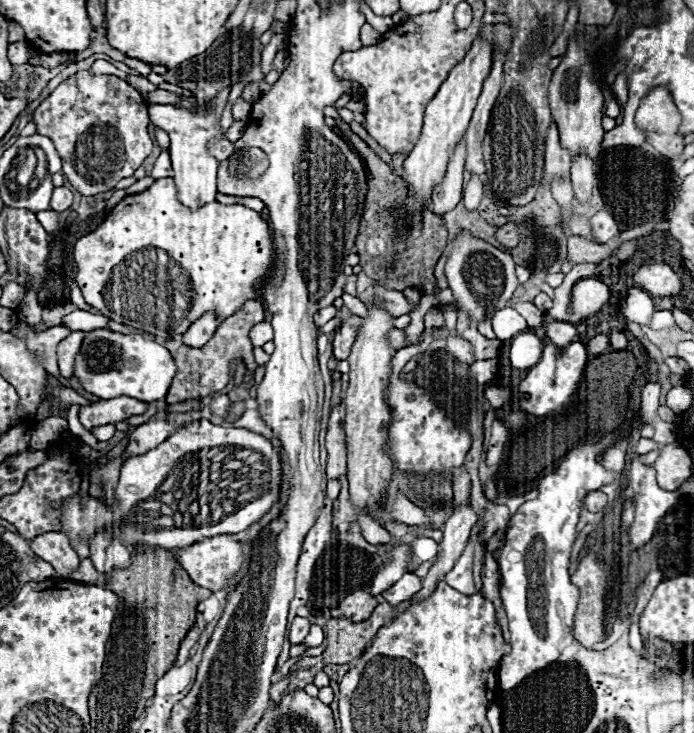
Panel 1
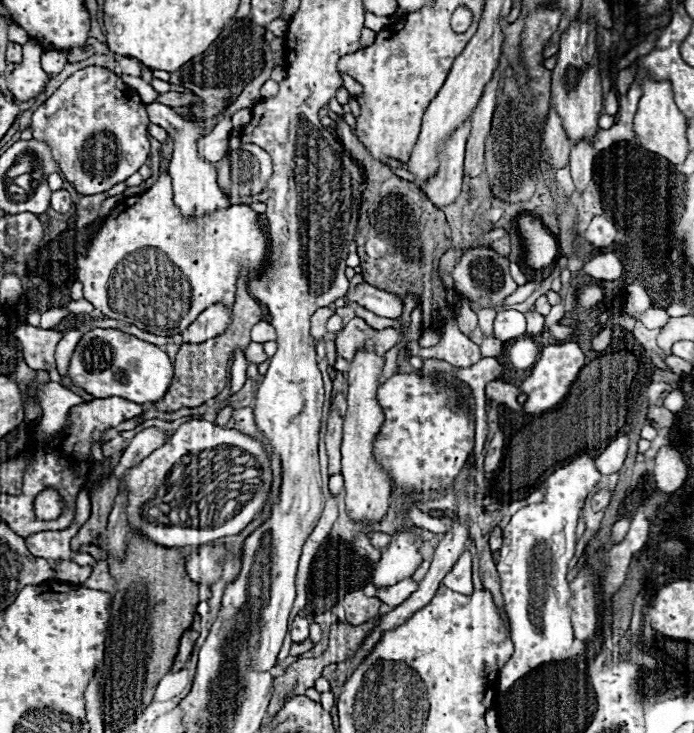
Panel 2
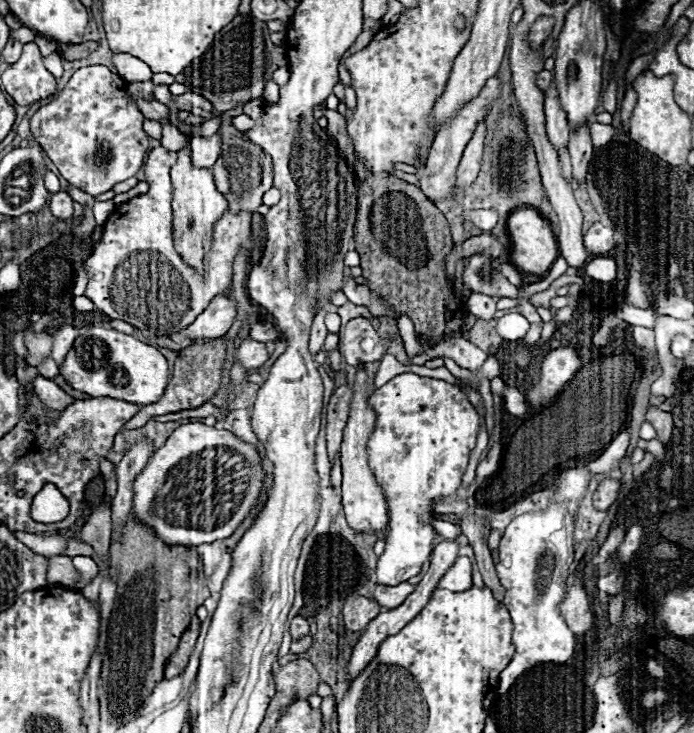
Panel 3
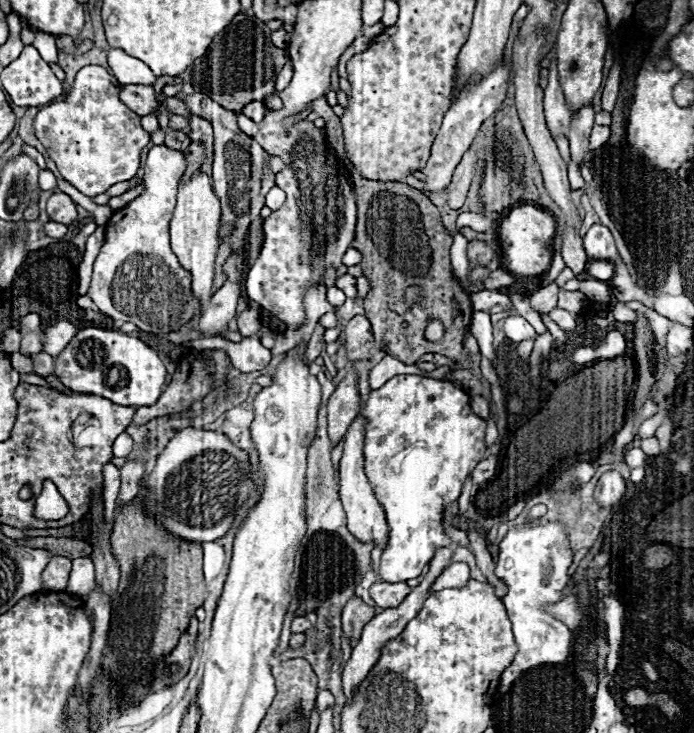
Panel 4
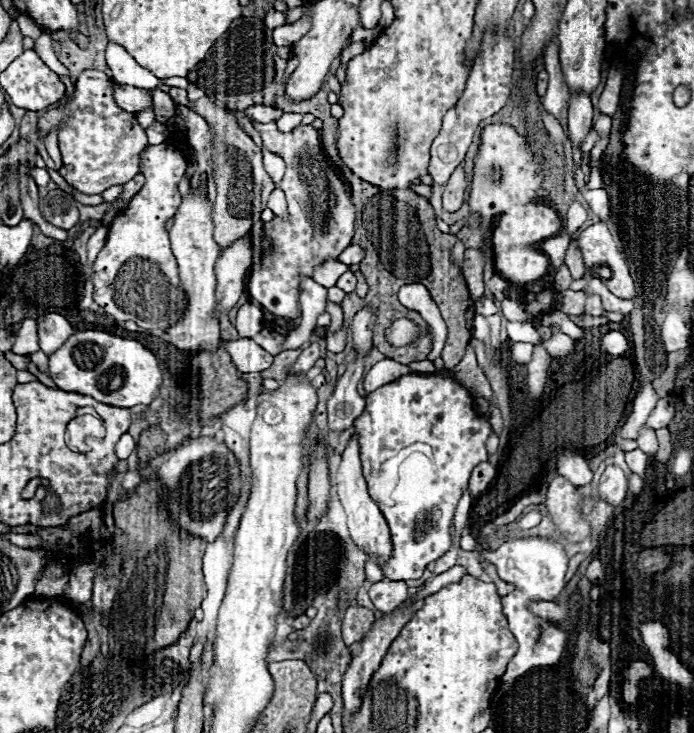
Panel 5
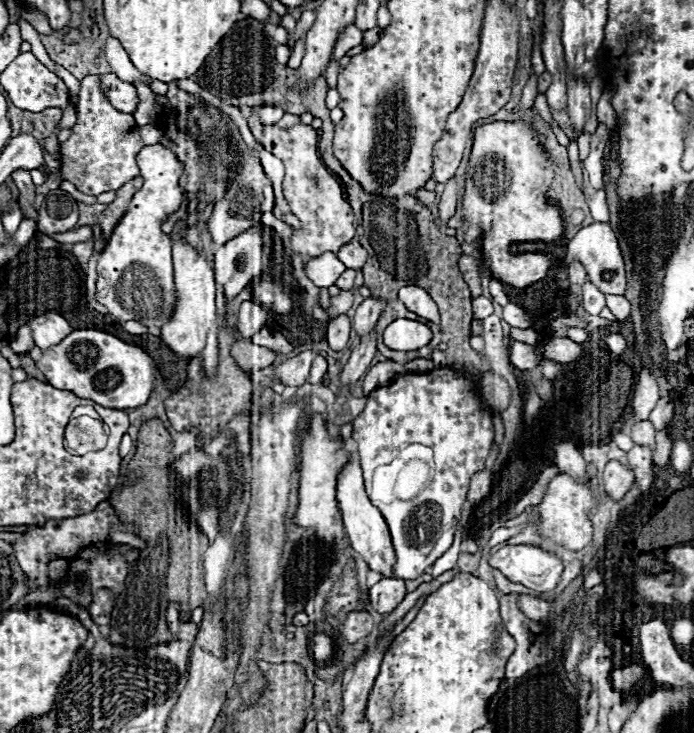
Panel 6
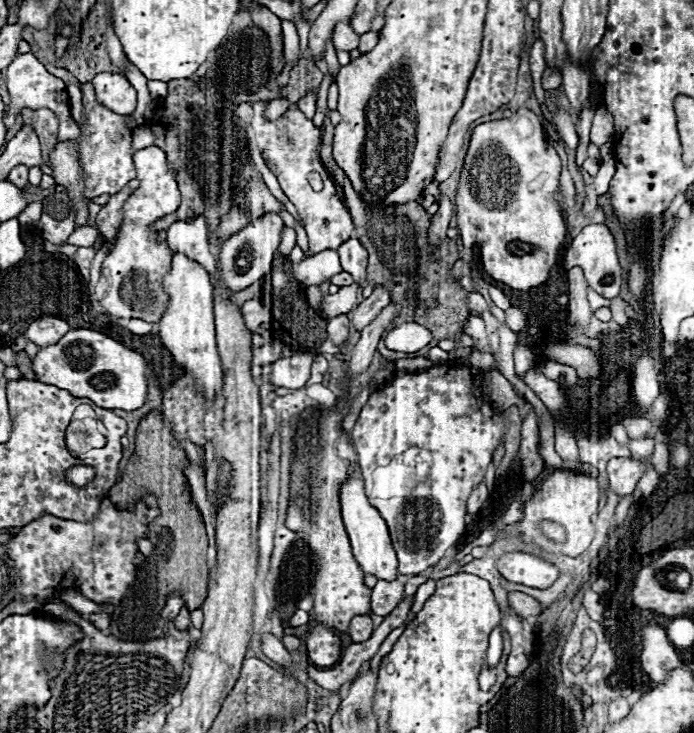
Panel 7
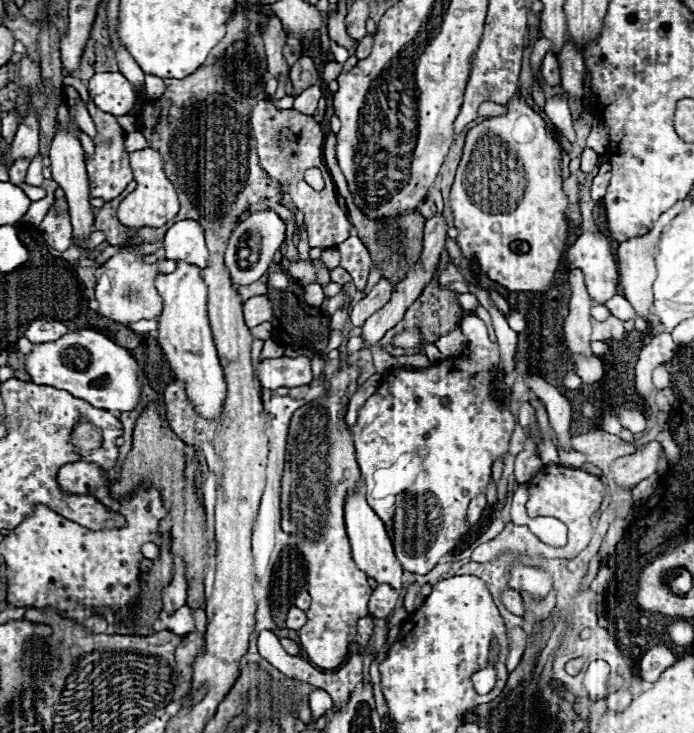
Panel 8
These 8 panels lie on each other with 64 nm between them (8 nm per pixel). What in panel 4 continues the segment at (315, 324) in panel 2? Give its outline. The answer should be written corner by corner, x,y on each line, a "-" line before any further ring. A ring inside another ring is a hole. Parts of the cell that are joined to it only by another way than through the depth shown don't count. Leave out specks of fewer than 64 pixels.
316,326
310,342
308,342
308,348
304,352
304,362
306,364
312,364
318,356
320,356
320,350
322,350
322,338
324,338
324,326

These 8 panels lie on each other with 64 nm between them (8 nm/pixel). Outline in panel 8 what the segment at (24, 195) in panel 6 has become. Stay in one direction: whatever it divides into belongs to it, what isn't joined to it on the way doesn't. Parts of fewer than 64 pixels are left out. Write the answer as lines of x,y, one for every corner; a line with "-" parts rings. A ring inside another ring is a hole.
24,158
14,160
14,164
10,166
10,182
20,184
20,180
24,180
24,176
26,176
28,164
30,164
30,162
28,162
28,160
24,160

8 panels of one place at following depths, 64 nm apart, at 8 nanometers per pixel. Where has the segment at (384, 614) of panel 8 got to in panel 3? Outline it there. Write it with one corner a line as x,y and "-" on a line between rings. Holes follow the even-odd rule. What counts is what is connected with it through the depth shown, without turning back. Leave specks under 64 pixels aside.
400,582
396,586
386,586
386,584
376,584
374,588
374,600
384,606
384,608
396,608
408,594
412,594
414,586
408,582

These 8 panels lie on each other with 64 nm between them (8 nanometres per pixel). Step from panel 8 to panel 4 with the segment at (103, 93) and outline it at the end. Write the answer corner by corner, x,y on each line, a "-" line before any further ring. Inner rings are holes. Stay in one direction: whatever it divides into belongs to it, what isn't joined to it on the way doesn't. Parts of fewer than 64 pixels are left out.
136,84
122,86
122,90
120,90
120,100
122,100
130,110
134,110
134,112
140,114
140,116
152,114
152,112
156,112
156,108
158,108
152,86
136,86

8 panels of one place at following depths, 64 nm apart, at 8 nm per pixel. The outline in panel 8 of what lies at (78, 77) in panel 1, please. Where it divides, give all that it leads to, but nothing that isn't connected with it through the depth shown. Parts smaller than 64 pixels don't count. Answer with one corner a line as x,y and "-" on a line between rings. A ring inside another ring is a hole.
92,102
88,104
88,112
98,128
98,138
100,138
100,144
96,144
94,158
86,160
86,168
88,168
88,176
90,176
90,198
102,198
104,202
110,202
116,196
120,196
120,192
132,182
128,152
124,152
126,134
120,130
120,126
112,114
104,114
102,110
96,110
96,106
92,106

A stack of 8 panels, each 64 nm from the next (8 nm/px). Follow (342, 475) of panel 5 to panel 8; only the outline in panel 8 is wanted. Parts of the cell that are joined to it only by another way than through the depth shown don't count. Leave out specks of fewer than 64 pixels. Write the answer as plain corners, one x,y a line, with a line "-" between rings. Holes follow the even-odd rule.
362,490
354,492
346,500
346,530
348,530
352,556
354,556
354,562
356,562
358,570
362,570
368,578
374,578
378,584
388,584
394,590
402,590
402,566
394,556
392,542
386,534
384,524
374,514
374,510
368,506
366,496
364,496

